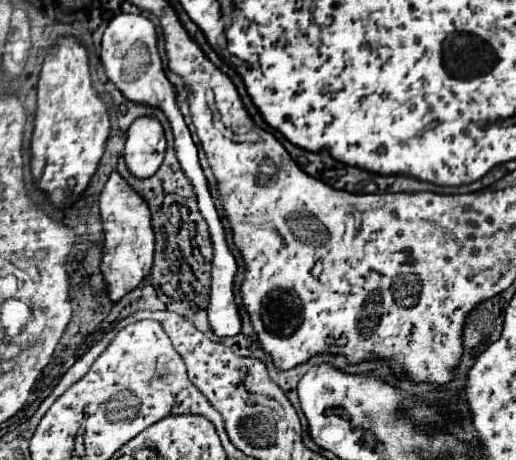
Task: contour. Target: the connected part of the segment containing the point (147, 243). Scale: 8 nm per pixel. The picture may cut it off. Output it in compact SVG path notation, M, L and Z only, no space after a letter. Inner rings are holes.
M112 172L100 194L100 216L104 230L100 270L108 286L110 300L118 302L124 294L134 290L150 274L154 256L154 232L150 224L150 210L144 198L136 194L118 172Z

